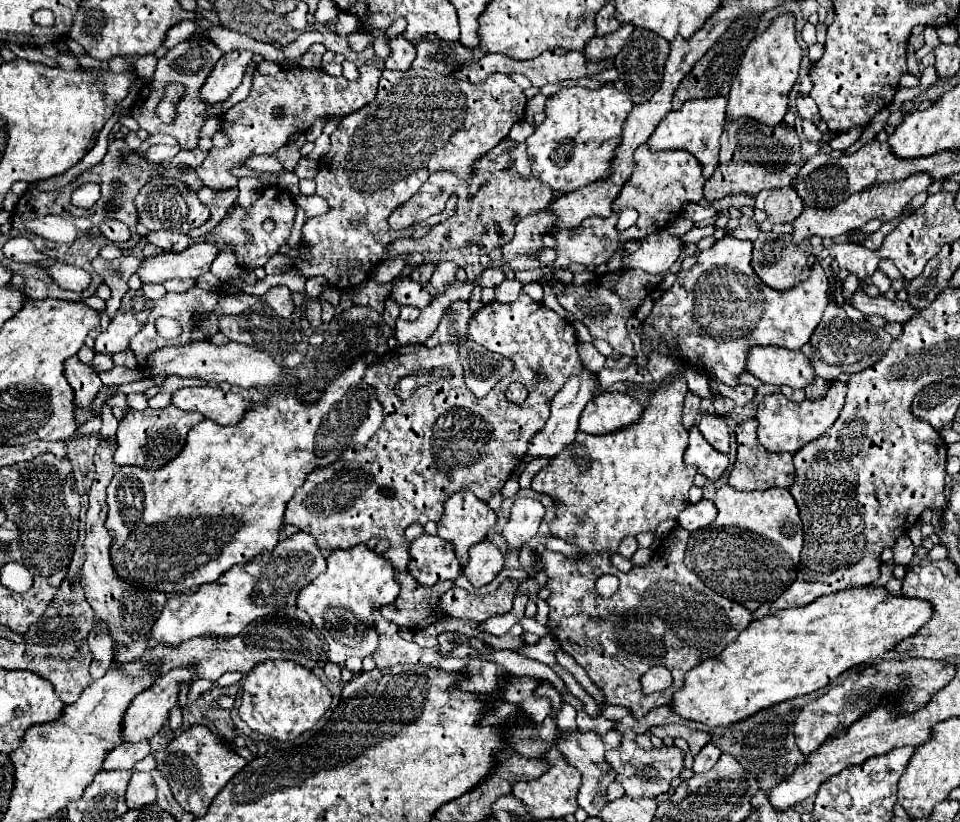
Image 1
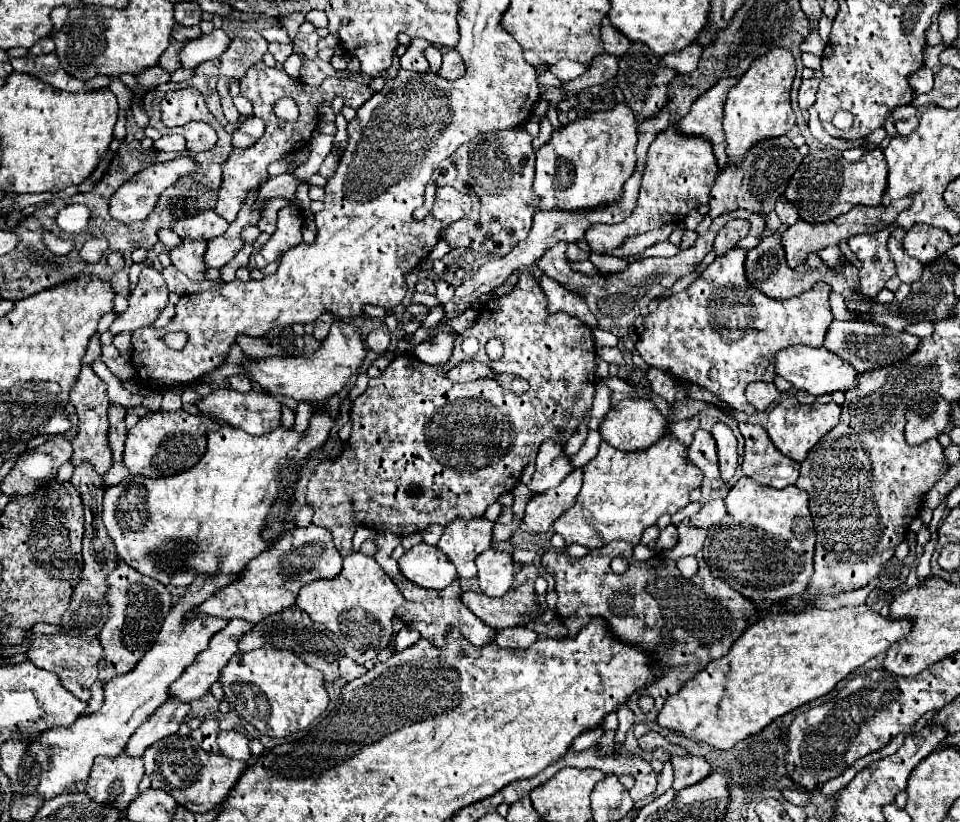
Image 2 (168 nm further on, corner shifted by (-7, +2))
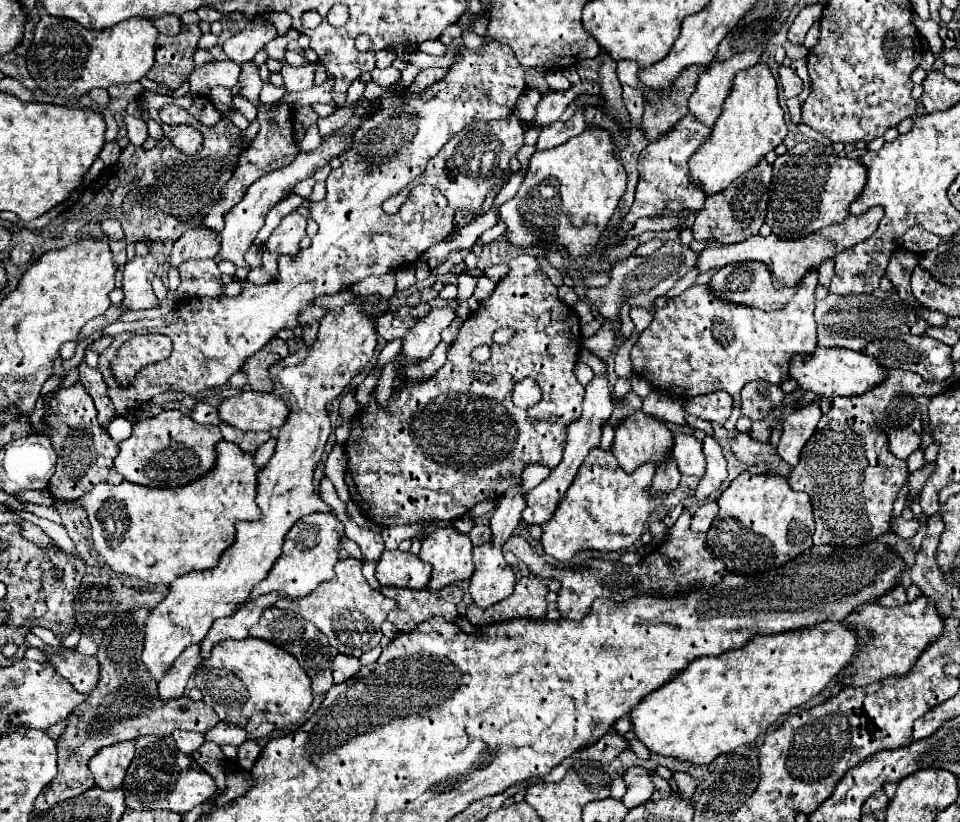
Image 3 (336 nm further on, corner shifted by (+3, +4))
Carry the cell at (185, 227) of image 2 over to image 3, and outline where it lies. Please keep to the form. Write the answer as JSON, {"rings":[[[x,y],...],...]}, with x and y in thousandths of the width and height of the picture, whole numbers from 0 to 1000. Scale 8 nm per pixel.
{"rings":[[[203,276],[193,281],[178,303],[178,322],[184,325],[195,315],[214,315],[224,313],[230,293],[228,286],[216,276]]]}

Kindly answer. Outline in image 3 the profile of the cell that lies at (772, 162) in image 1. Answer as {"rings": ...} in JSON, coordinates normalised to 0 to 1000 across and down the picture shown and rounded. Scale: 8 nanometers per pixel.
{"rings":[[[795,191],[786,203],[782,203],[774,215],[766,218],[759,227],[755,227],[751,235],[739,237],[732,254],[724,259],[724,271],[722,271],[722,283],[726,293],[736,293],[736,291],[747,291],[755,298],[774,293],[776,288],[789,286],[791,276],[797,271],[797,252],[801,242],[801,225],[805,215],[805,201],[799,198]]]}

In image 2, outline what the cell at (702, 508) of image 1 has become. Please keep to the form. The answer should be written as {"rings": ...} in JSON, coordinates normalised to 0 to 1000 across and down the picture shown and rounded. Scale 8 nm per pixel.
{"rings":[[[745,607],[745,609],[739,609],[736,614],[732,614],[730,622],[720,629],[720,639],[730,641],[730,644],[739,644],[743,636],[751,634],[755,627],[757,627],[757,619],[755,619],[753,607]]]}

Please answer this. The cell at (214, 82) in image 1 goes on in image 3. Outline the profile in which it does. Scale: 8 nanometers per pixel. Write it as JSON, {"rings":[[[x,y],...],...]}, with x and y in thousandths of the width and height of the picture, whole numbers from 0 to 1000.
{"rings":[[[261,30],[259,35],[253,35],[247,43],[239,45],[232,52],[232,64],[236,67],[239,74],[245,74],[251,79],[261,74],[268,67],[268,62],[272,62],[274,55],[286,45],[289,45],[289,38],[284,30]]]}

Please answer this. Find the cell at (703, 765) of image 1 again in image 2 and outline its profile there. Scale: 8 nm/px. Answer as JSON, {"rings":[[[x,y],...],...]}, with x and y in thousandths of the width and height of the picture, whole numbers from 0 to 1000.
{"rings":[[[701,918],[699,928],[703,943],[700,957],[704,962],[728,953],[728,948],[734,948],[741,940],[741,931],[732,921]]]}

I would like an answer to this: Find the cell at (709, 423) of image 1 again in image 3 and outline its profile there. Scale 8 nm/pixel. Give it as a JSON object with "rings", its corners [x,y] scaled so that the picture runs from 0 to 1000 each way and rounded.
{"rings":[[[734,529],[732,551],[734,551],[734,558],[736,558],[736,573],[730,580],[726,597],[724,597],[724,605],[728,609],[734,607],[736,602],[741,602],[743,597],[747,597],[749,590],[757,583],[757,561],[753,556],[749,536],[743,529]]]}

